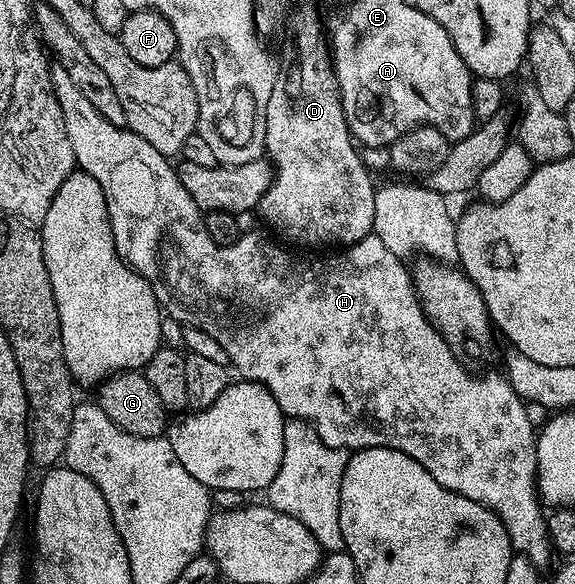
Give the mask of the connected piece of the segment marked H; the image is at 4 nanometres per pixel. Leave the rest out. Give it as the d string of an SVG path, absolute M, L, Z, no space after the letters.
M56 63L51 66L51 71L52 90L62 107L62 119L66 127L66 135L70 135L70 147L74 147L76 164L83 172L94 175L94 179L98 179L98 187L102 187L102 195L106 195L106 211L110 219L116 250L136 272L144 276L146 283L150 283L157 303L167 316L173 317L185 327L201 329L206 331L206 335L218 339L222 351L226 351L231 368L235 372L237 369L240 372L237 374L243 380L256 381L259 385L264 385L266 391L274 395L285 418L307 421L312 426L312 430L322 439L322 443L326 443L330 448L355 451L385 445L402 451L410 455L410 459L422 463L422 467L426 467L426 471L434 475L434 479L443 489L449 489L466 499L479 501L481 505L493 509L500 517L500 522L504 524L508 538L512 541L513 550L519 556L528 557L537 567L544 567L544 564L554 557L553 547L548 541L546 513L545 510L540 510L540 497L536 494L537 430L534 425L532 429L532 421L528 418L529 406L517 395L514 387L510 387L507 376L497 372L498 374L484 373L481 377L475 377L460 366L459 359L452 354L455 353L453 346L445 343L444 336L433 327L428 316L425 315L424 308L416 297L416 289L412 285L409 266L401 258L396 257L394 251L390 251L390 247L382 243L382 239L378 239L375 235L367 237L339 251L329 252L332 253L329 257L303 257L300 253L291 253L290 250L275 245L270 238L263 237L260 233L245 232L231 243L216 242L206 231L204 213L194 203L194 199L190 199L186 187L182 187L176 174L176 165L169 158L154 151L154 147L150 147L146 139L142 139L131 129L102 119L102 115L98 115L98 111L94 111L94 106L86 100L86 95L82 95L82 90L70 80L66 67Z

